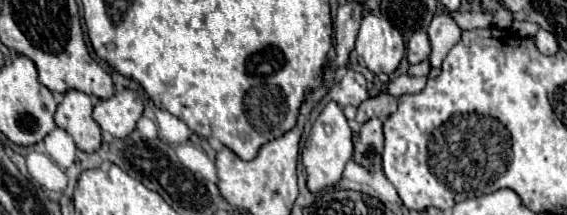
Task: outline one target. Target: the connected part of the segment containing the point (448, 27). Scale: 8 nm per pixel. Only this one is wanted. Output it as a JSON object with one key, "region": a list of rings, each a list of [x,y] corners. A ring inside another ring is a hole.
{"region":[[[433,16],[433,22],[427,30],[429,40],[431,40],[431,56],[429,62],[433,68],[441,68],[441,62],[449,54],[449,50],[459,42],[461,38],[461,28],[453,22],[451,16]]]}

